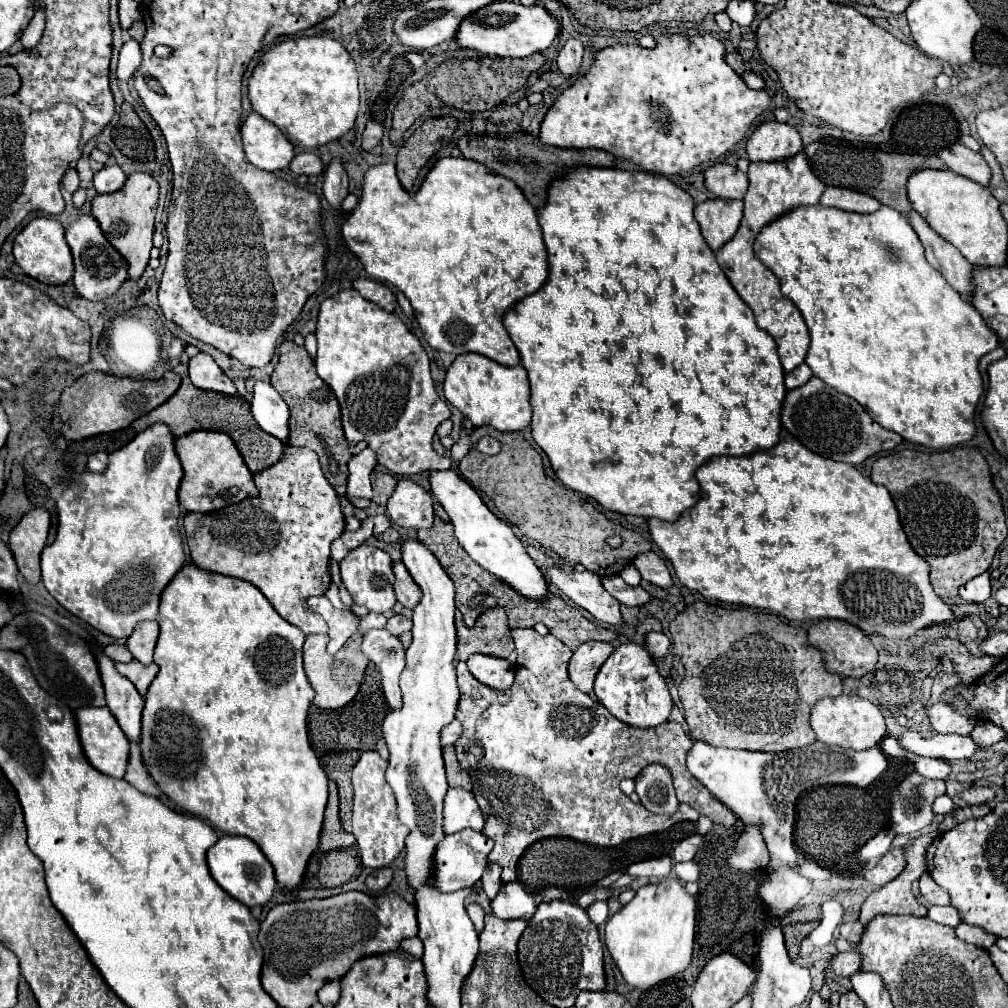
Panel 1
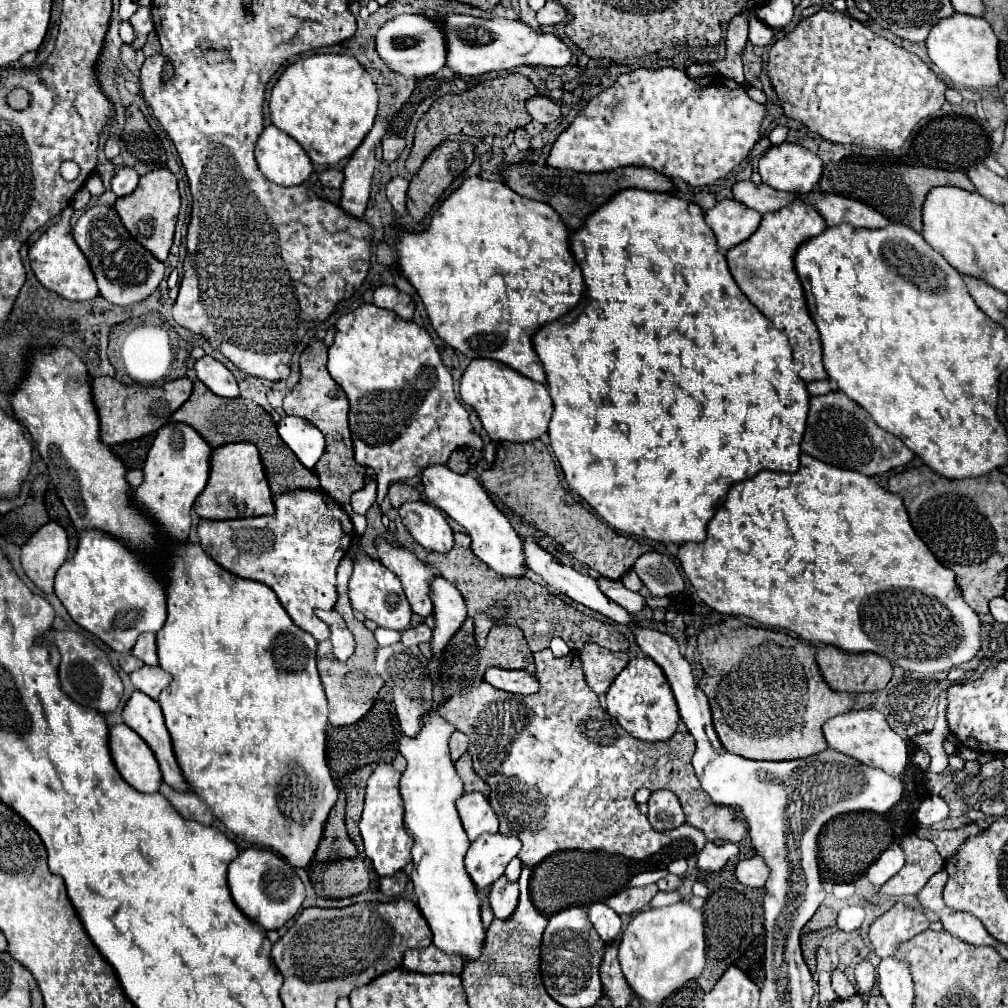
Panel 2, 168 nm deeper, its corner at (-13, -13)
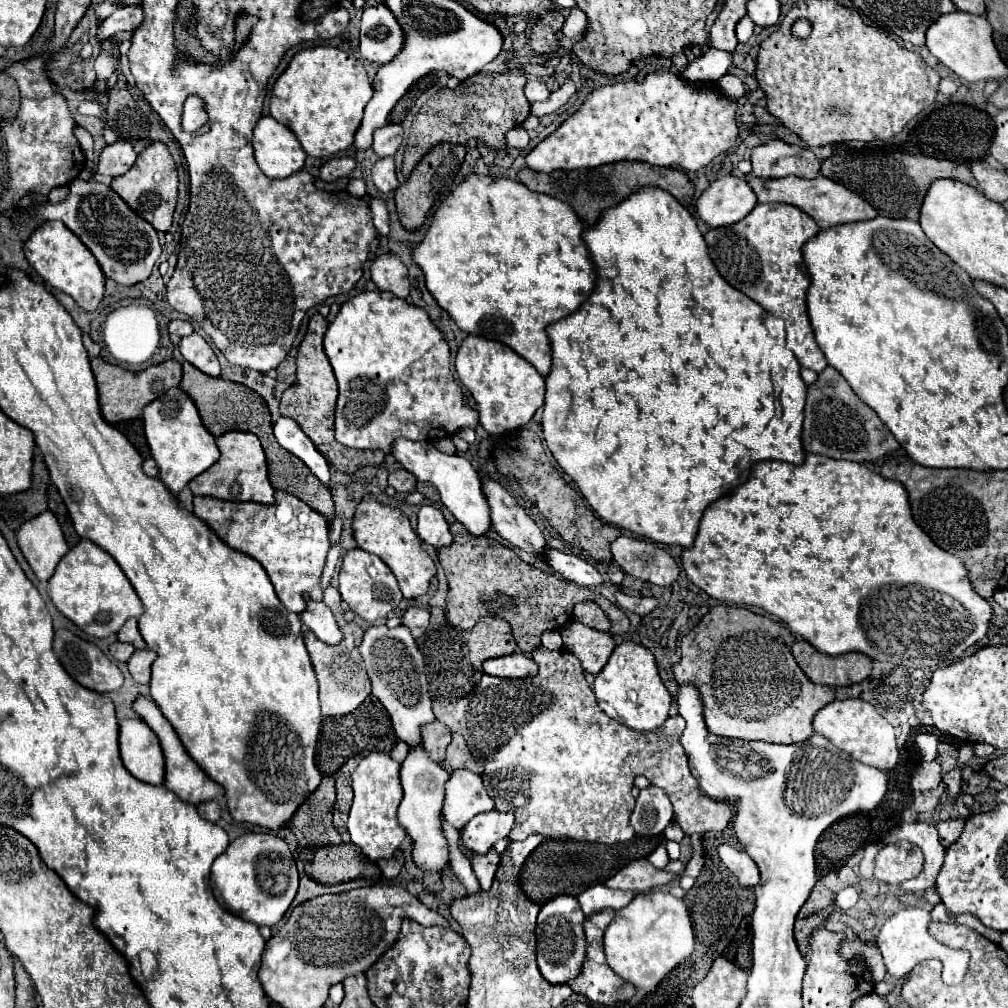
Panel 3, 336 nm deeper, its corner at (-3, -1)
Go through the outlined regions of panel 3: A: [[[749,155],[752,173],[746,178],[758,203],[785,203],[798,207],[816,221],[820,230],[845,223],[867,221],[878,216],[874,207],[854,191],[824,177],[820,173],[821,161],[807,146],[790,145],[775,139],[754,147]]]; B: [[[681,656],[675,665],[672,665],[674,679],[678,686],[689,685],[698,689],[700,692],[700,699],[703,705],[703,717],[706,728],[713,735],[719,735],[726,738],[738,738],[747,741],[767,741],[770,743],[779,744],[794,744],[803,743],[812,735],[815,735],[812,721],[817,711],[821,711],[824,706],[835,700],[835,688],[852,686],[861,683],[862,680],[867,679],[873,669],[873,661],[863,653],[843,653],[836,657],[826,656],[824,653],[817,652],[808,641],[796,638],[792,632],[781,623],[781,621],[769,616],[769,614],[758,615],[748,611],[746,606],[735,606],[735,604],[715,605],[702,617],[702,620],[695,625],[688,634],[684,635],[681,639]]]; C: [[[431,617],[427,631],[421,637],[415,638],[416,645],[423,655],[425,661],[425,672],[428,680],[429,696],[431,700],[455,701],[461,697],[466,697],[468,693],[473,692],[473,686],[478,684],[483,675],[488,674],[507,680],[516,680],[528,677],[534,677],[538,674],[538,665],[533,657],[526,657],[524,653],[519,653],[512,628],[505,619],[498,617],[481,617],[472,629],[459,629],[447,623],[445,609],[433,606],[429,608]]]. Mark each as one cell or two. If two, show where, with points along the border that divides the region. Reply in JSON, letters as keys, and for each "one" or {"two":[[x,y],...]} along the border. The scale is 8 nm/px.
{"A":{"two":[[751,174],[762,179],[785,177],[789,174],[803,178],[813,178],[820,174]]},"B":{"two":[[797,638],[791,644],[790,652],[799,668],[813,682],[834,688]]},"C":{"two":[[517,652],[488,658],[482,664],[482,669],[485,673]]}}

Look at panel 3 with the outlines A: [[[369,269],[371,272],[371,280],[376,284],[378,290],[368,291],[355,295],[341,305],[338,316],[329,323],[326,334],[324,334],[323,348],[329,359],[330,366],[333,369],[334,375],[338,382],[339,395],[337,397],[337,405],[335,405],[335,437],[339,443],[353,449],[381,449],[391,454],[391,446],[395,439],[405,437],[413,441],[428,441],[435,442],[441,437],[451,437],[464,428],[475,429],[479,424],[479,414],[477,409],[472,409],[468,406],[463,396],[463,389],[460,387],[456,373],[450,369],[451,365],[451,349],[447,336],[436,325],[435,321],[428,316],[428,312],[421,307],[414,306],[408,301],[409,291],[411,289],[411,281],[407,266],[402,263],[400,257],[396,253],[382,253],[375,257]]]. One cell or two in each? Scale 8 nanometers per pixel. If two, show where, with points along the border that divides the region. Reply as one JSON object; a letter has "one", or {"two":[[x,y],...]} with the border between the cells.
{"A":{"two":[[378,290],[385,290],[407,299]]}}

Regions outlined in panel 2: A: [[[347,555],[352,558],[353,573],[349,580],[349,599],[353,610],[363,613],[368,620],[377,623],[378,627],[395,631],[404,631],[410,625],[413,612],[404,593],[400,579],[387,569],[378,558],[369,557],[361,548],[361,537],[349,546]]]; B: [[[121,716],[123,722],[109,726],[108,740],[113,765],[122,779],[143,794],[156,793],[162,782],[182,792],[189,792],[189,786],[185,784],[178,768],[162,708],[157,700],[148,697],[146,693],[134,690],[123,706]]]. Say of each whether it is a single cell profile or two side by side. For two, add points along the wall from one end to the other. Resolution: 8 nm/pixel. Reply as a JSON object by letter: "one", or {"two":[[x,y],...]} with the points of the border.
{"A":"one","B":{"two":[[123,722],[147,744],[155,758],[163,781]]}}

